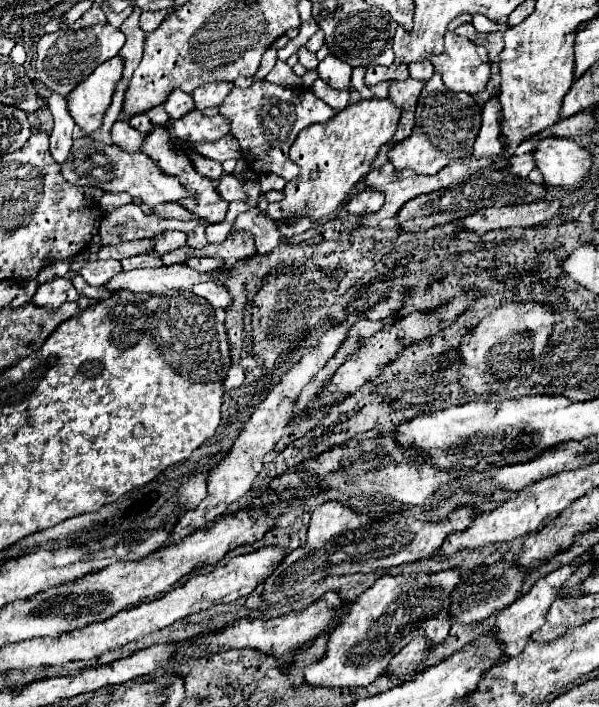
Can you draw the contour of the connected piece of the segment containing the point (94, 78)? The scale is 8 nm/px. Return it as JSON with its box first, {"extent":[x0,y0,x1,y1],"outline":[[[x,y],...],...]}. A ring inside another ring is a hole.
{"extent":[69,55,123,135],"outline":[[[117,55],[115,59],[101,63],[79,87],[75,87],[75,91],[69,93],[69,113],[87,135],[101,127],[103,115],[113,97],[113,89],[121,79],[121,71],[123,61]]]}

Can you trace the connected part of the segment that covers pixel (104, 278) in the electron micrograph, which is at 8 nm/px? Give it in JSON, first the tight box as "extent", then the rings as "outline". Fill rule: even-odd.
{"extent":[81,259,123,287],"outline":[[[107,259],[107,261],[89,261],[83,269],[81,269],[81,277],[89,283],[89,285],[97,285],[101,287],[103,283],[109,283],[117,273],[121,273],[123,267],[119,261],[115,259]]]}

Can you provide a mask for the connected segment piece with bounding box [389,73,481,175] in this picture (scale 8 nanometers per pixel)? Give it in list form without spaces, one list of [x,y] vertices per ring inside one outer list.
[[[439,73],[425,83],[419,103],[417,103],[417,125],[411,137],[395,143],[389,151],[389,161],[395,165],[397,171],[413,169],[421,175],[435,175],[439,173],[449,161],[469,157],[473,153],[473,143],[477,131],[481,127],[481,107],[469,93],[455,93],[449,91]]]

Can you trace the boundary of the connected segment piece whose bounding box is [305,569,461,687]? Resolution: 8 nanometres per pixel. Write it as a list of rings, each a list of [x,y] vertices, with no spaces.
[[[447,569],[439,573],[417,573],[417,575],[383,575],[363,595],[351,603],[351,609],[343,613],[341,623],[329,631],[329,647],[321,661],[305,669],[305,679],[315,687],[367,687],[389,671],[389,661],[417,635],[425,637],[429,647],[443,643],[449,637],[451,627],[451,593],[461,583],[459,569]]]

